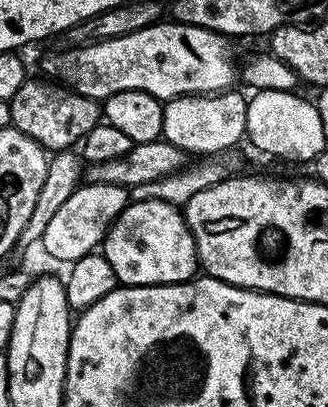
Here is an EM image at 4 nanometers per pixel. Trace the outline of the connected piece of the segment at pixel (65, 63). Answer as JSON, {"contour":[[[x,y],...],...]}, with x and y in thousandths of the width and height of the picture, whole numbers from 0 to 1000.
{"contour":[[[503,57],[375,84],[375,93],[189,115],[189,128],[162,128],[140,143],[137,187],[299,251],[375,221],[436,221],[476,246],[512,251],[540,236],[659,231],[713,214],[729,167],[710,160],[701,91],[607,64]]]}

